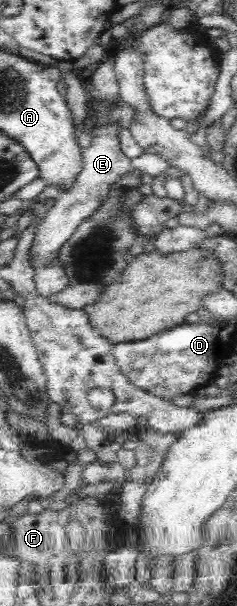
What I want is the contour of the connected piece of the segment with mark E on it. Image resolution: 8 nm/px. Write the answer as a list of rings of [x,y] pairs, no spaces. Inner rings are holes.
[[[93,83],[92,86],[94,104],[92,103],[88,117],[90,119],[90,131],[88,132],[92,133],[92,141],[86,149],[81,149],[82,168],[74,184],[68,190],[59,192],[55,204],[47,211],[34,231],[34,240],[30,243],[28,260],[34,269],[56,262],[62,245],[68,241],[78,225],[103,204],[112,185],[118,179],[133,172],[131,159],[122,153],[120,141],[118,141],[118,133],[124,128],[120,126],[118,120],[112,118],[114,109],[120,105],[120,97],[116,100],[102,100],[97,95]]]

